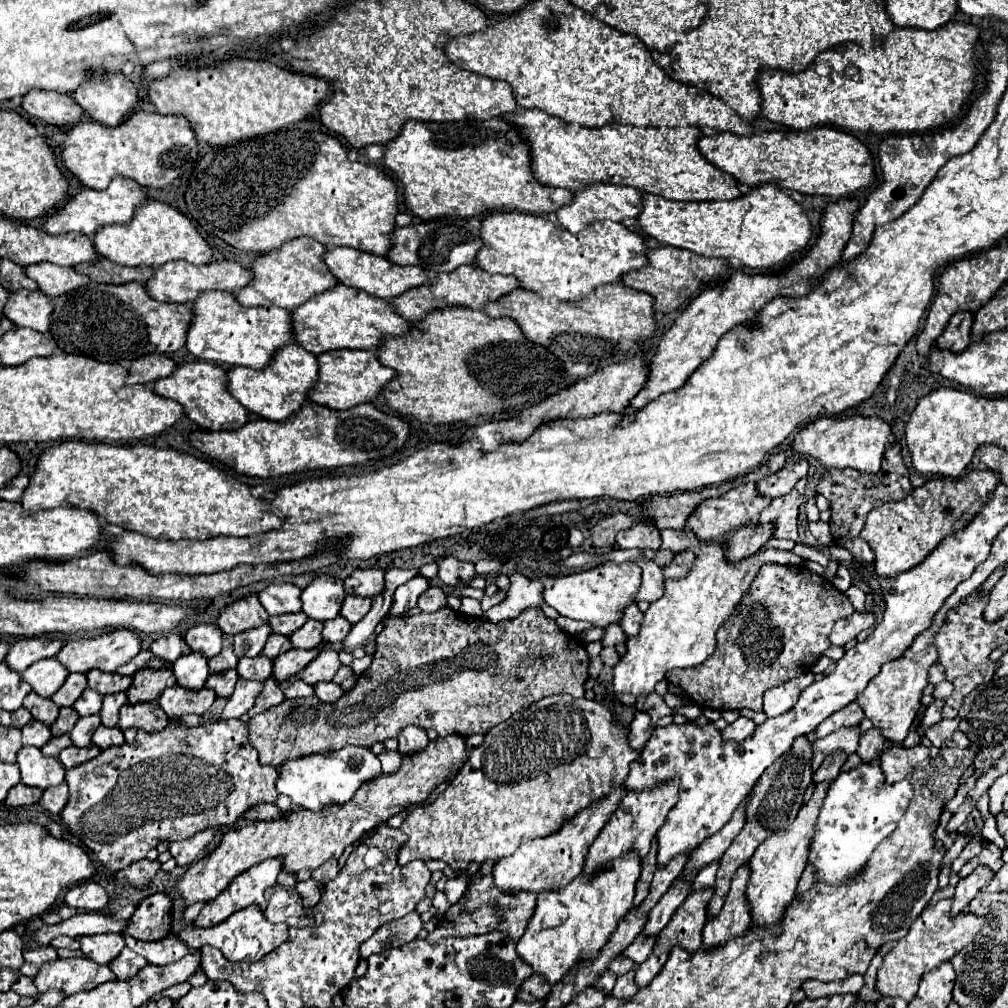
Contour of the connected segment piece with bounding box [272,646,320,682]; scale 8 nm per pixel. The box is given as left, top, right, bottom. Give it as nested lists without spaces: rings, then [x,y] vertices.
[[[320,646],[314,648],[314,650],[288,650],[286,654],[282,656],[276,656],[274,658],[274,672],[272,672],[272,678],[276,682],[286,682],[290,680],[292,676],[296,676],[312,658],[316,658],[316,654],[320,652]]]

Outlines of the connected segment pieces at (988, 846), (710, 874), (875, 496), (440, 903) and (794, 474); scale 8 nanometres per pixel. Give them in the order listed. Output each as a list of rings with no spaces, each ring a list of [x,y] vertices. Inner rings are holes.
[[[984,842],[984,848],[980,850],[980,854],[978,856],[974,856],[974,858],[970,858],[964,866],[962,866],[962,870],[958,872],[958,876],[960,878],[966,878],[970,872],[974,872],[978,866],[988,866],[992,872],[998,872],[1000,868],[1002,868],[1002,850],[996,846],[996,844],[992,844],[992,842]]]
[[[710,864],[710,868],[702,870],[702,872],[694,878],[694,882],[692,882],[692,886],[690,886],[690,892],[704,890],[704,888],[712,888],[712,886],[714,886],[714,878],[716,878],[716,870],[718,870],[718,864]]]
[[[890,444],[886,450],[886,462],[882,462],[882,472],[878,476],[862,476],[860,472],[854,470],[842,470],[842,472],[826,472],[824,478],[818,482],[818,492],[830,500],[830,532],[834,536],[834,542],[854,556],[858,564],[872,564],[874,554],[870,546],[860,538],[860,530],[864,526],[864,520],[870,510],[886,504],[882,500],[904,500],[910,494],[912,486],[908,480],[908,470],[904,466],[902,454],[900,454],[900,444]]]
[[[436,892],[436,896],[432,898],[432,904],[434,904],[434,908],[436,908],[438,916],[444,916],[444,914],[448,912],[448,908],[452,906],[452,904],[450,904],[450,900],[446,898],[446,894],[444,894],[444,892]]]
[[[800,458],[796,464],[784,466],[780,472],[776,472],[768,478],[762,478],[758,482],[758,494],[766,496],[766,498],[784,496],[794,488],[794,484],[798,480],[802,480],[806,476],[806,472],[808,472],[808,462],[806,462],[806,458]]]

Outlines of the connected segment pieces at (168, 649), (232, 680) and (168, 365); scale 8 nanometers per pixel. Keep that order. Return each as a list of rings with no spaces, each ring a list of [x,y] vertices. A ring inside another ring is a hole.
[[[164,634],[162,638],[158,638],[158,640],[152,642],[150,652],[156,658],[164,660],[166,664],[172,664],[180,656],[186,656],[190,652],[190,648],[186,648],[186,642],[184,642],[182,636],[178,636],[178,634]]]
[[[226,670],[222,674],[210,674],[210,678],[206,680],[206,688],[212,688],[220,698],[228,698],[234,692],[238,674],[236,670]]]
[[[148,354],[132,362],[130,374],[126,378],[126,384],[152,384],[160,378],[170,376],[170,372],[176,370],[176,362],[170,360],[164,354]]]

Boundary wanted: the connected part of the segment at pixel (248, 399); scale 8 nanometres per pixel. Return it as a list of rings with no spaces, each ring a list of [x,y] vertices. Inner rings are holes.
[[[294,344],[294,348],[282,348],[282,352],[274,356],[274,364],[270,364],[270,368],[258,372],[254,368],[233,367],[228,372],[228,380],[232,396],[236,396],[236,400],[252,414],[268,420],[288,420],[302,410],[310,390],[314,390],[314,384],[318,382],[318,358]]]

